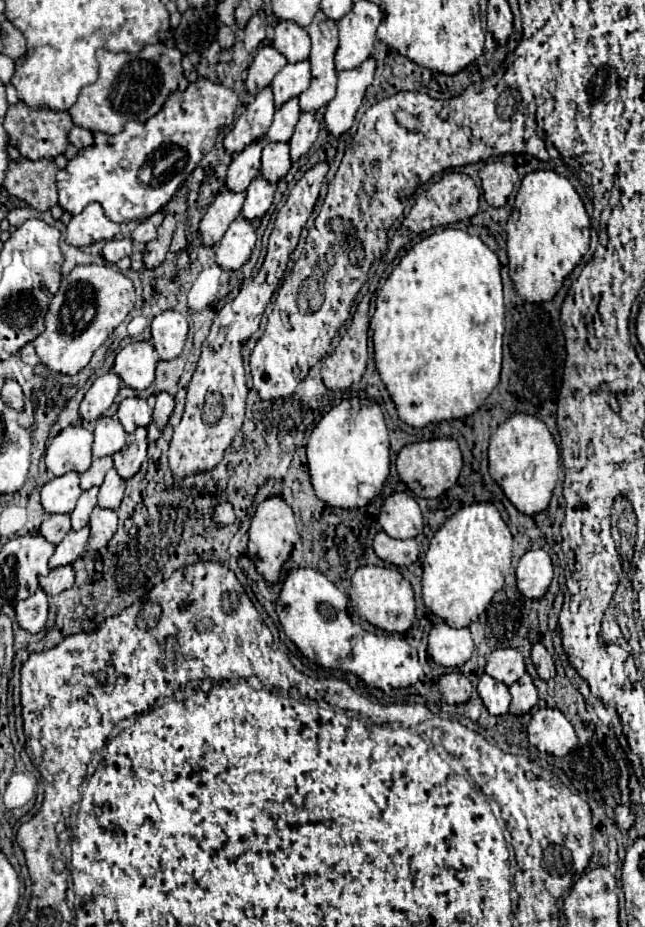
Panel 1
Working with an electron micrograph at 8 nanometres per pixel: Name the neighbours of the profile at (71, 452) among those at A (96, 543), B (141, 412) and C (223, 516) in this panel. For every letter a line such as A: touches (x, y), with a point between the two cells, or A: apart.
A: apart
B: apart
C: apart

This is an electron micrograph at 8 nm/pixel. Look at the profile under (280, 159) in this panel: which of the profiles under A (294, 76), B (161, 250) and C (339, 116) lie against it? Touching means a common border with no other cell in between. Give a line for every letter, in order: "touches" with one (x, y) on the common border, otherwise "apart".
A: apart
B: apart
C: apart

